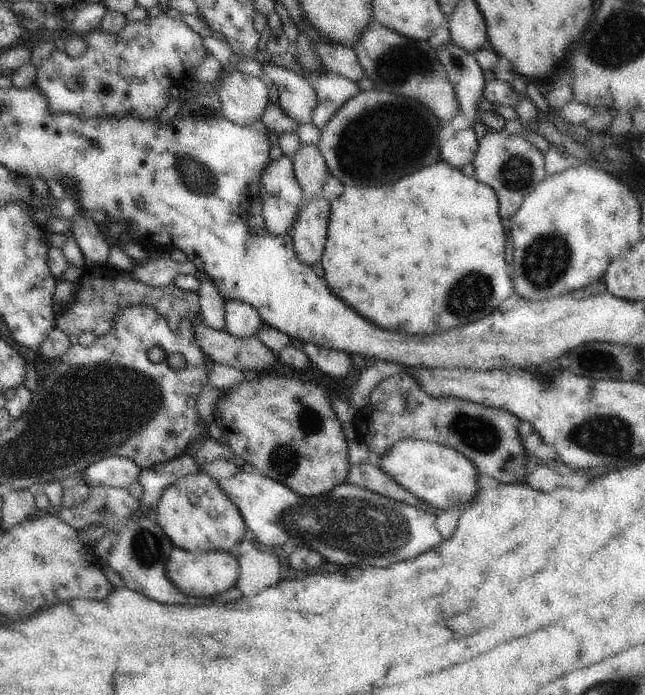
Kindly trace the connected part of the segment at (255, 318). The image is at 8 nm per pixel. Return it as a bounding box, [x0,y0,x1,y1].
[225,301,263,341]

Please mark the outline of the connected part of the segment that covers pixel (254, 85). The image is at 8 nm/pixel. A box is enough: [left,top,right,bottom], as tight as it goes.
[216,70,270,127]

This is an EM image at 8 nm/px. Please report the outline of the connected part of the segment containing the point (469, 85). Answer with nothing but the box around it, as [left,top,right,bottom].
[437,42,487,130]

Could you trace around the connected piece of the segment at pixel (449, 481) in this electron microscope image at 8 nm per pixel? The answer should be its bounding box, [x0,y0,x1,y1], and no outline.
[375,439,480,509]

